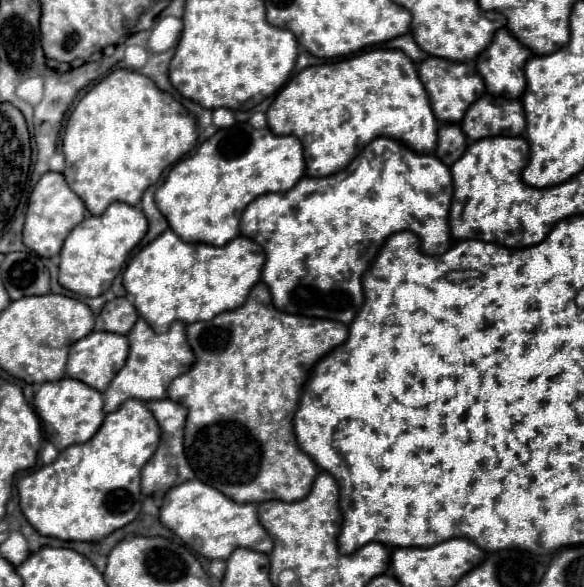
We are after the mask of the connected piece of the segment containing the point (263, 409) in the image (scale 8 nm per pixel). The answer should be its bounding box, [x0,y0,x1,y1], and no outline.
[167,281,349,503]

